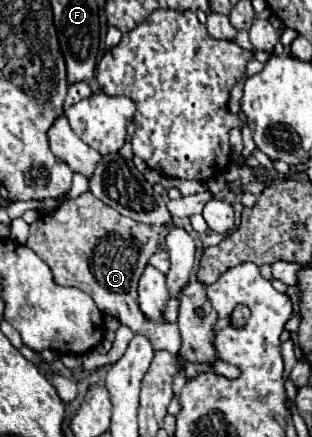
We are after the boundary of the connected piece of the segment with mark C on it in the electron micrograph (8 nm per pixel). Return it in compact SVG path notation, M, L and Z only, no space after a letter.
M86 191L32 223L26 247L46 261L56 285L82 289L94 299L102 313L116 317L122 325L130 327L134 335L148 337L156 351L166 349L172 355L178 353L182 343L178 325L146 319L138 309L138 281L142 277L142 269L146 269L150 257L160 247L160 235L152 225L120 215Z

